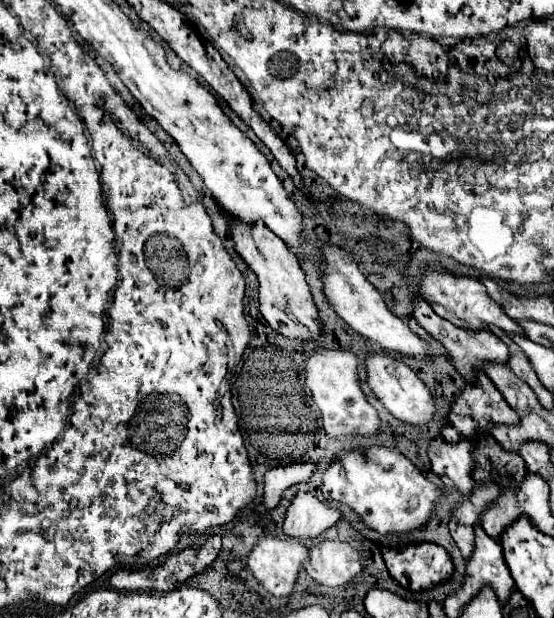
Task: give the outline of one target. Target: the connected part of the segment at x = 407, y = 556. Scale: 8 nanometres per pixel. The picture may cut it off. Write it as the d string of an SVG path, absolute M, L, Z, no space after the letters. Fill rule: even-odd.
M433 543L409 545L399 551L383 549L383 559L391 577L413 593L427 591L449 581L455 571L449 553Z

